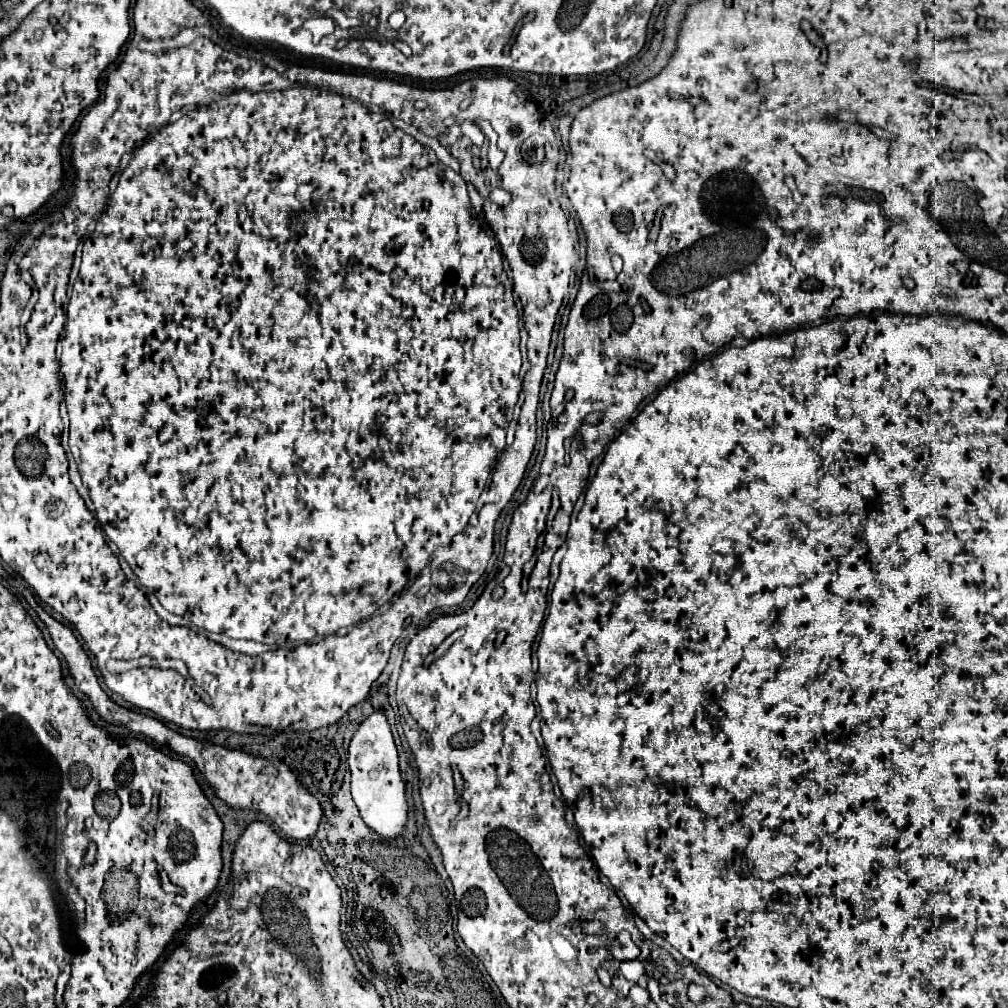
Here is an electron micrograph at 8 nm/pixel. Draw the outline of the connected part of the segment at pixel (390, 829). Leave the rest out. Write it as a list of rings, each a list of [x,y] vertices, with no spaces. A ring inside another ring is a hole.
[[[373,712],[359,724],[349,744],[347,764],[351,770],[353,800],[361,812],[363,822],[383,838],[395,838],[397,834],[401,834],[407,820],[405,786],[399,774],[397,748],[385,714]]]

